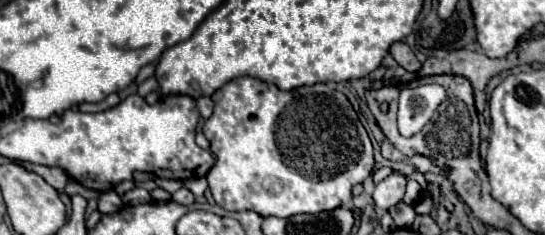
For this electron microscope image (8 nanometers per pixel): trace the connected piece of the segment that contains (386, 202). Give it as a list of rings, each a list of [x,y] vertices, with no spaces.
[[[393,171],[393,175],[389,175],[387,179],[383,179],[373,193],[375,205],[381,209],[389,209],[393,205],[397,205],[403,199],[403,193],[406,191],[407,178],[401,175],[399,171]]]

